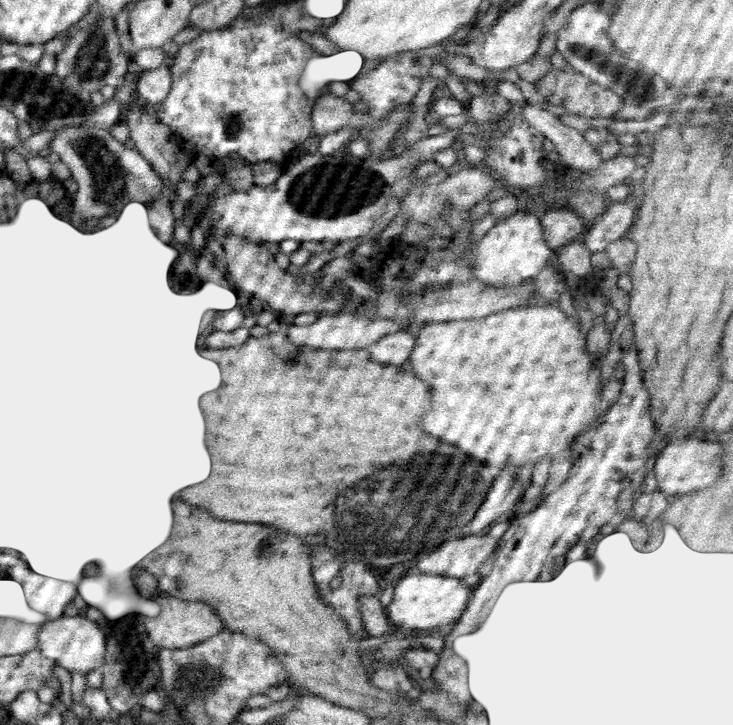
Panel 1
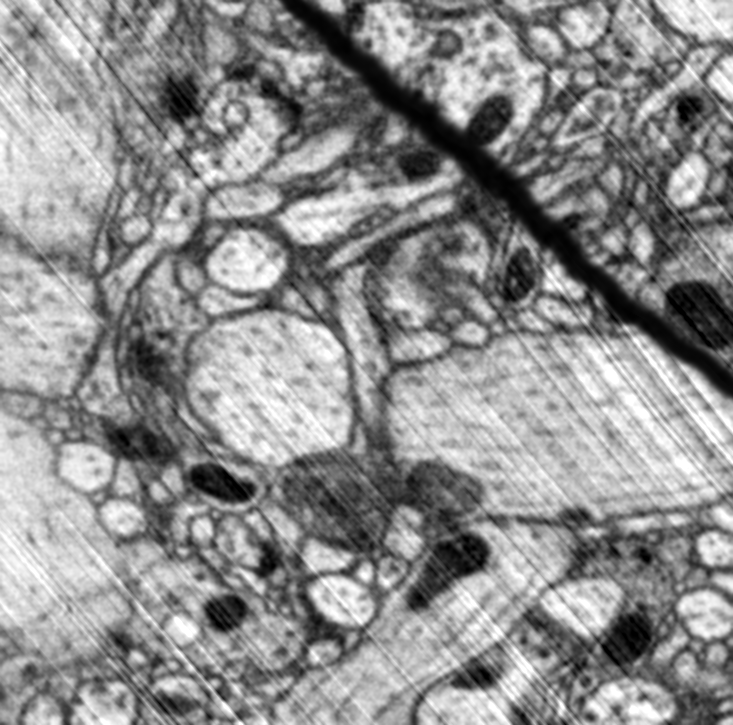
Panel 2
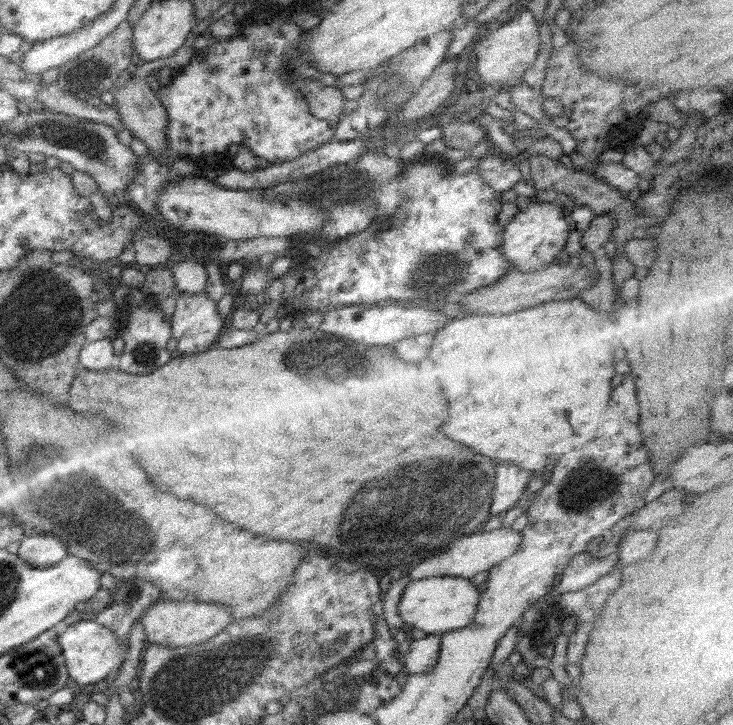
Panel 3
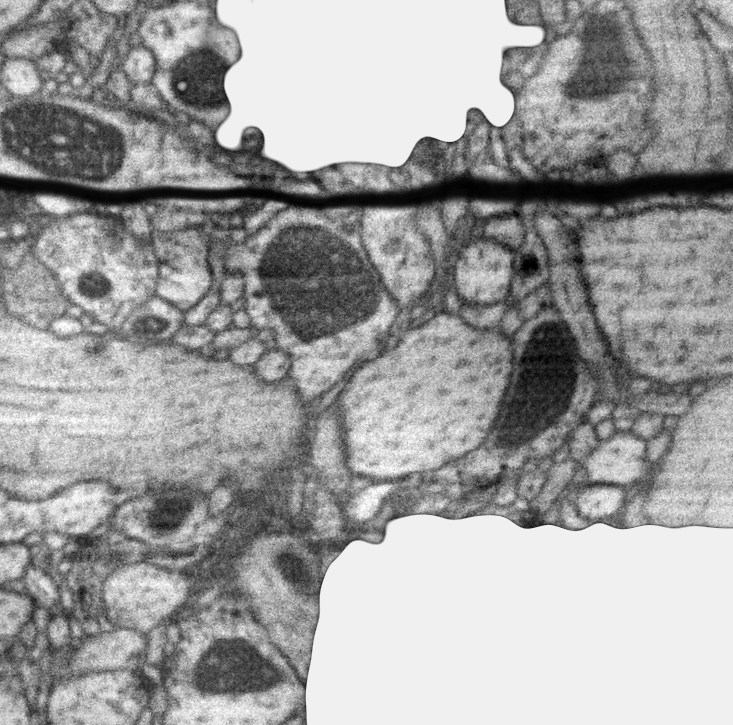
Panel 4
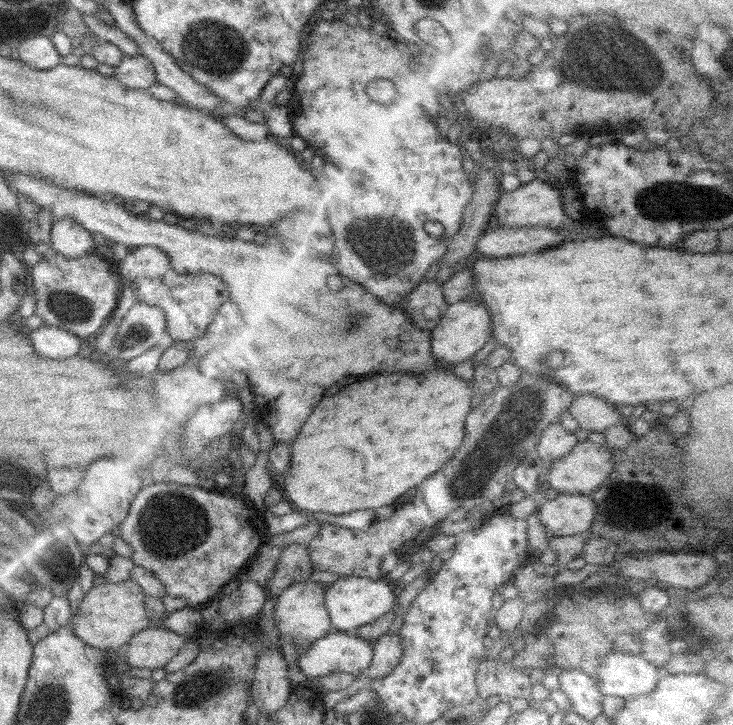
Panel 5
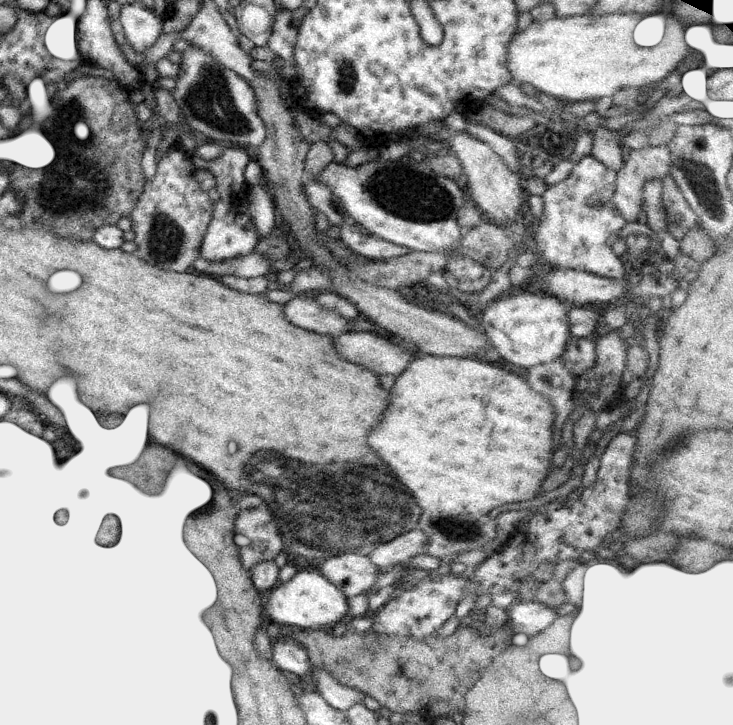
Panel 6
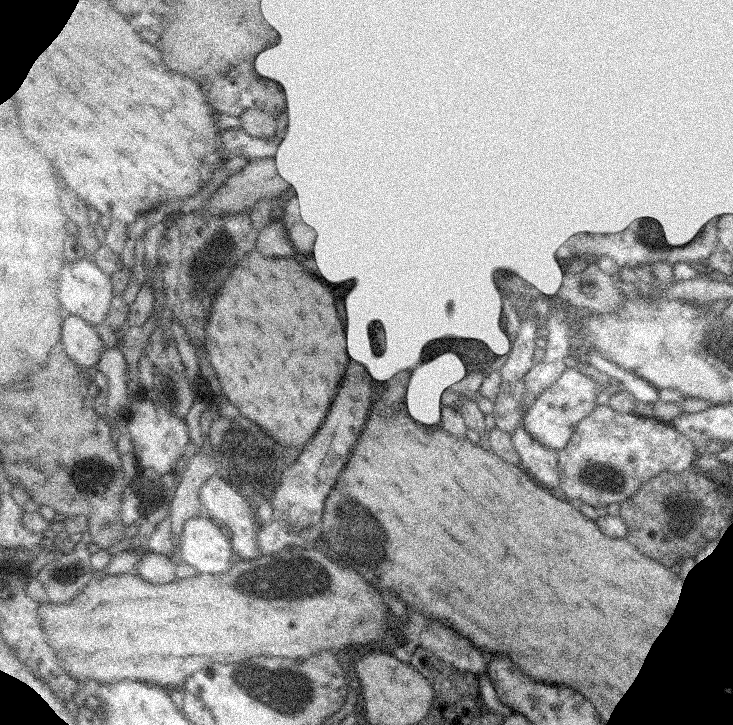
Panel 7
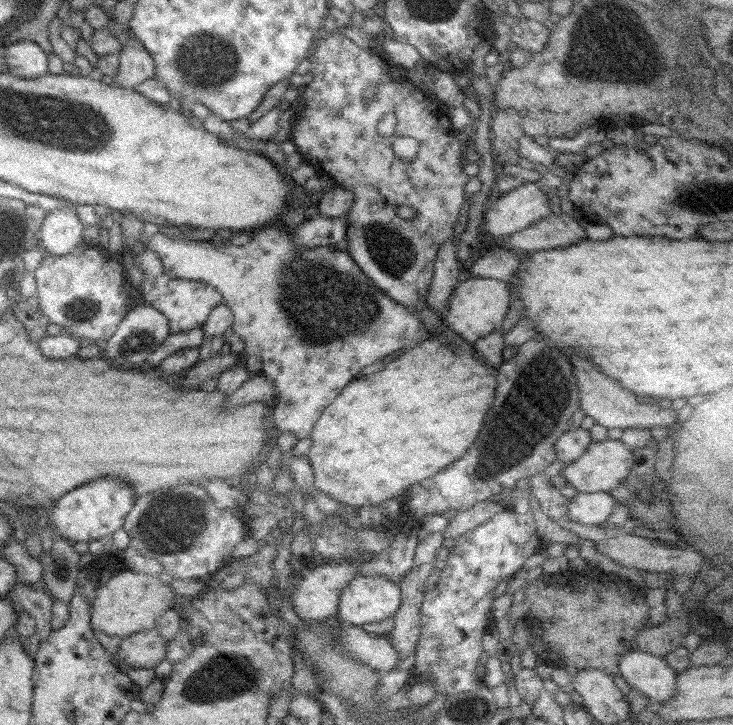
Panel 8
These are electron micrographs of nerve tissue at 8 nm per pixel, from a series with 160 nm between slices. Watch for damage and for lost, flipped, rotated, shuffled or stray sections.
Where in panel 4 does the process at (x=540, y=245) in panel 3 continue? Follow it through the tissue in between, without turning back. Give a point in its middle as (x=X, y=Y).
(x=481, y=272)

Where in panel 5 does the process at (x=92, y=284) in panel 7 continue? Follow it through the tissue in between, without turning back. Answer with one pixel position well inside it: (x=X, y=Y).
(x=579, y=473)

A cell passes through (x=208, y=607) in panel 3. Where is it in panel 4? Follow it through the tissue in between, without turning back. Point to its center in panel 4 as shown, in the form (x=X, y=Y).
(x=135, y=598)

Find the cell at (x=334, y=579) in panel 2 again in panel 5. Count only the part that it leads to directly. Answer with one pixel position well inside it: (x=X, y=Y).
(x=351, y=602)

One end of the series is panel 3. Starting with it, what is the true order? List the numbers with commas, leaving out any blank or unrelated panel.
3, 1, 6, 2, 7, 4, 8, 5

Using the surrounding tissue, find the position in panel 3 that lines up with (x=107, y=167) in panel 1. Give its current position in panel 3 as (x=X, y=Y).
(x=114, y=165)

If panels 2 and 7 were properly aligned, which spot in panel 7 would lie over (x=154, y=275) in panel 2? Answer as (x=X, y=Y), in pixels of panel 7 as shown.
(x=239, y=167)

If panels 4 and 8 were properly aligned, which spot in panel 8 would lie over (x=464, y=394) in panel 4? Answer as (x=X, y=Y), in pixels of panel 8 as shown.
(x=464, y=405)

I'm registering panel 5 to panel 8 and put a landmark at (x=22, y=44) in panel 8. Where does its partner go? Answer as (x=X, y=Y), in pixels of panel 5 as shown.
(x=29, y=37)

